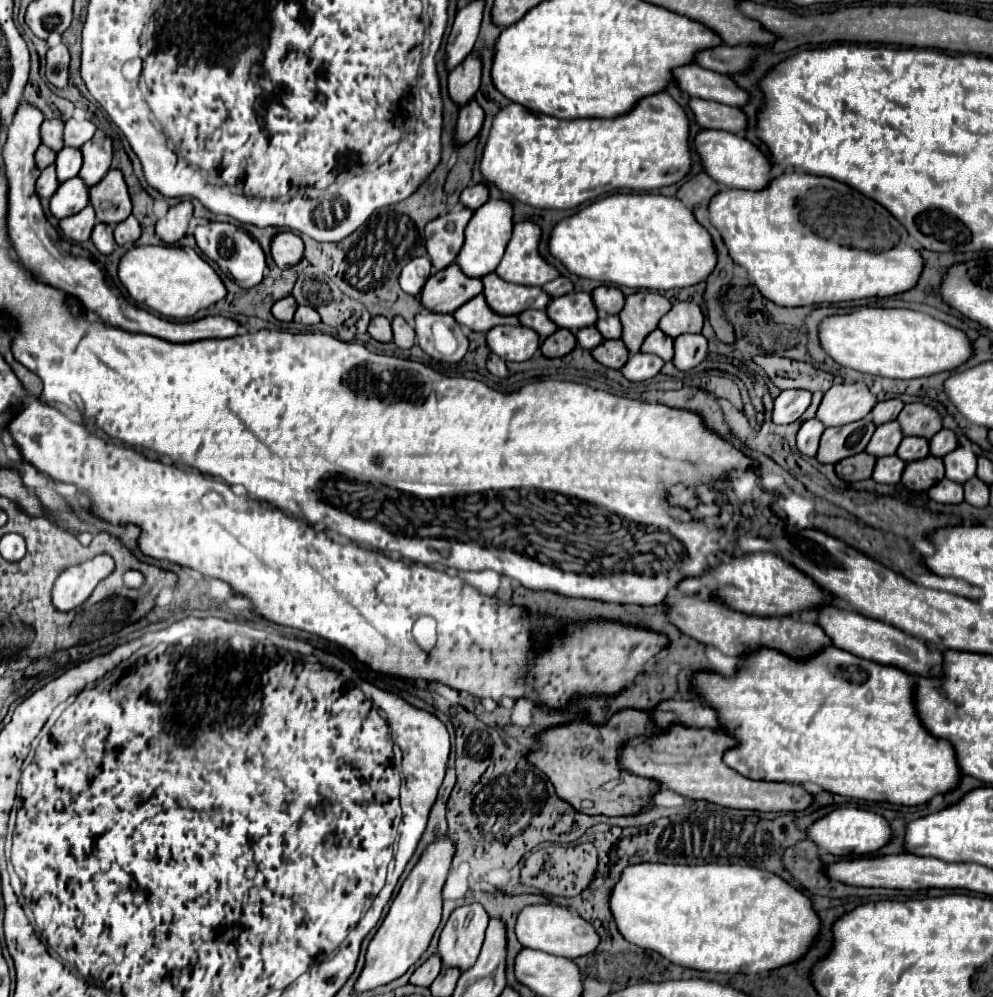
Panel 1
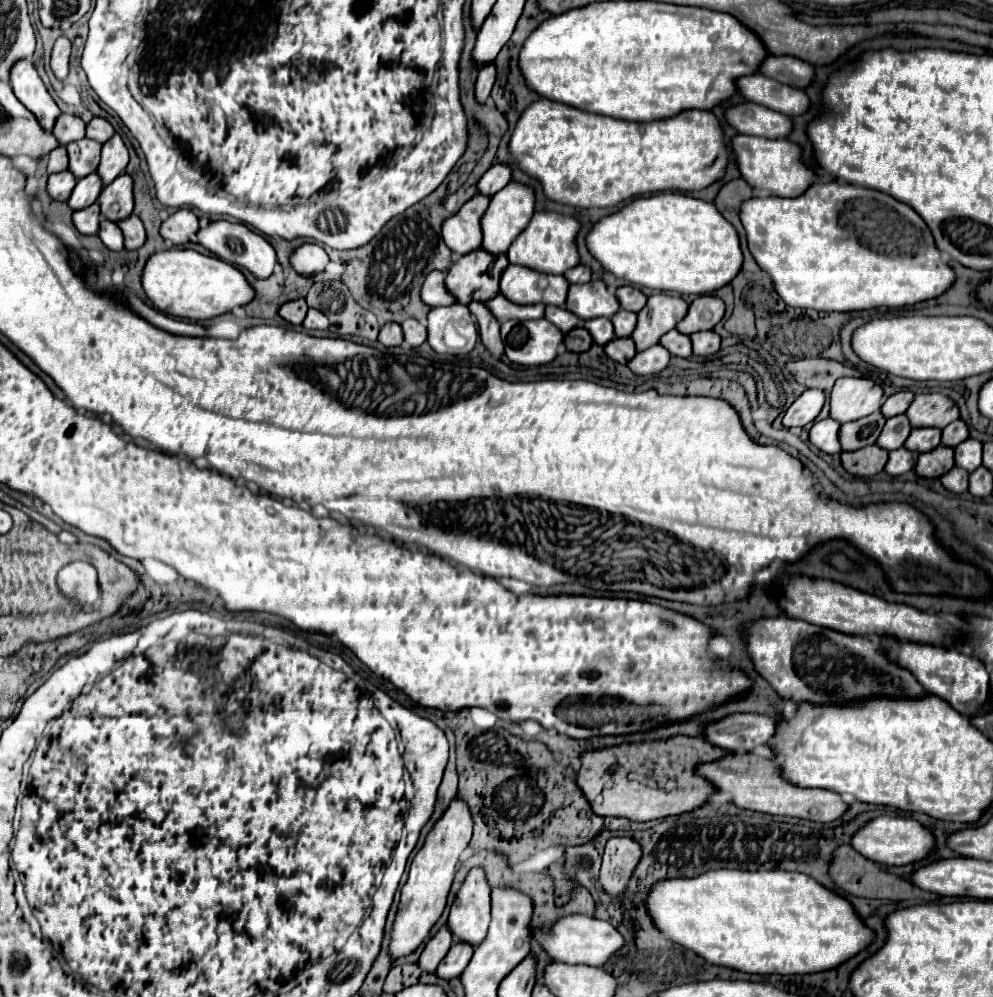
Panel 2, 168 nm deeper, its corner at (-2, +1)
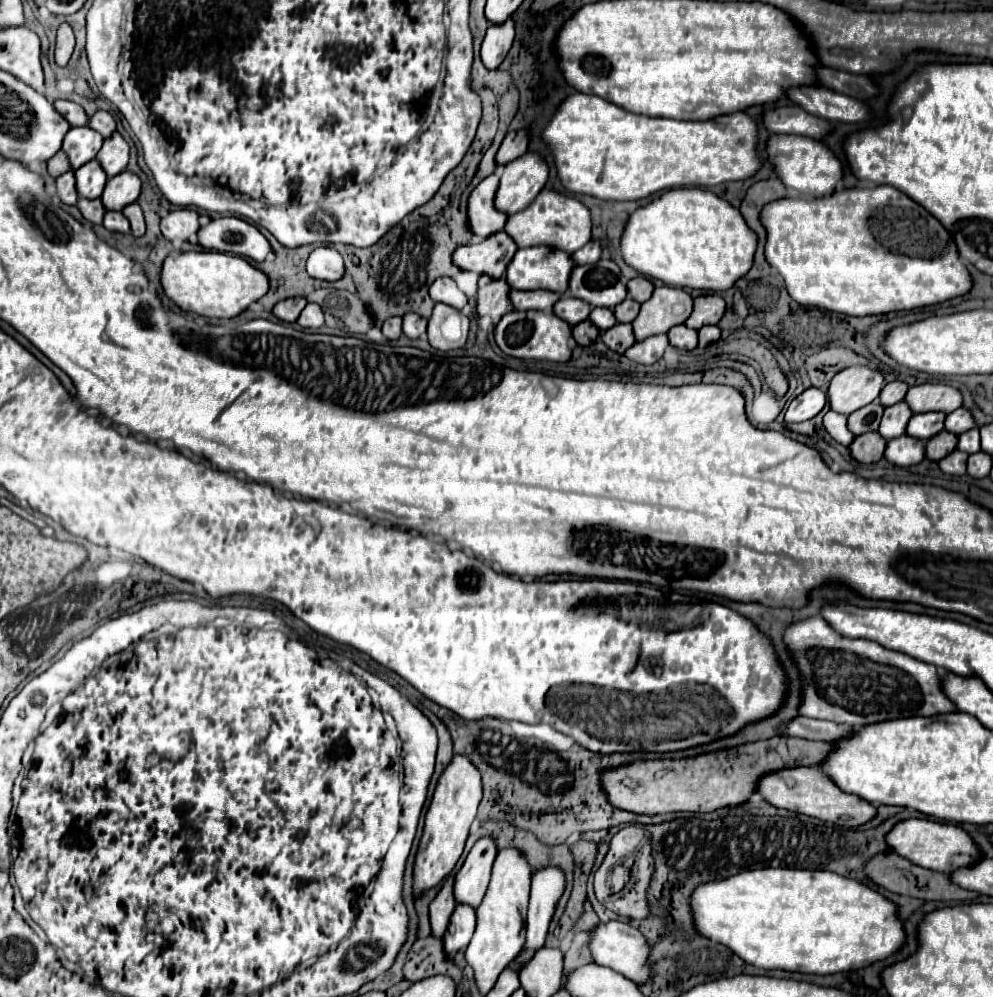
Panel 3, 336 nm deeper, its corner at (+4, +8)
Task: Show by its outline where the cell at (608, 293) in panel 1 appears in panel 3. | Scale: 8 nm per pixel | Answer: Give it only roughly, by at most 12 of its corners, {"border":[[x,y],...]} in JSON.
{"border":[[646,277],[628,281],[628,295],[644,303],[654,285]]}

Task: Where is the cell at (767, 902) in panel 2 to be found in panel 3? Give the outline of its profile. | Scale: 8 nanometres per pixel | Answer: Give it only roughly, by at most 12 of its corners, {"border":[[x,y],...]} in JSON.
{"border":[[832,871],[700,883],[694,931],[760,969],[862,969],[896,905]]}

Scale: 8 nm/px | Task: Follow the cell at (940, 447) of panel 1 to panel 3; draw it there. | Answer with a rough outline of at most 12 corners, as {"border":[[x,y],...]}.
{"border":[[968,409],[946,415],[944,429],[960,435],[974,427]]}

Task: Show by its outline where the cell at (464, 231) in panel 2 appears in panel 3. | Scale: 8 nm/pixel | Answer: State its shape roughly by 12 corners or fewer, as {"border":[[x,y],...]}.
{"border":[[488,175],[468,197],[468,229],[476,237],[500,231],[506,215],[494,209],[500,177]]}

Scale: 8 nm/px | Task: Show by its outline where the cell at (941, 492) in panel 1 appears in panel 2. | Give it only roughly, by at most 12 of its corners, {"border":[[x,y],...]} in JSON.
{"border":[[954,466],[940,478],[946,490],[968,490],[968,472]]}

